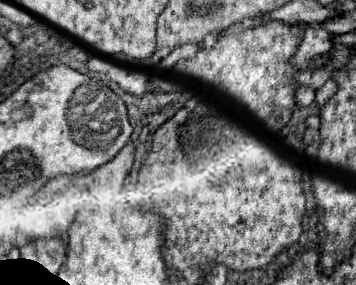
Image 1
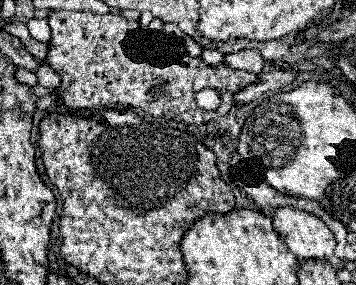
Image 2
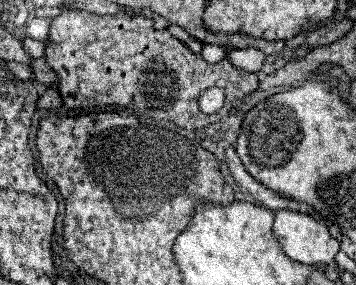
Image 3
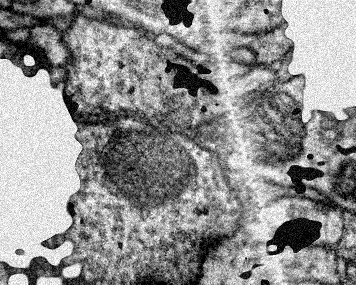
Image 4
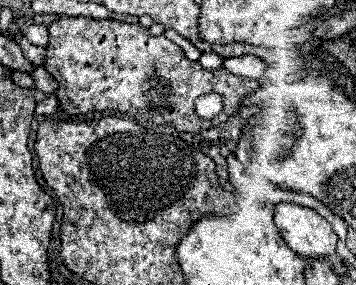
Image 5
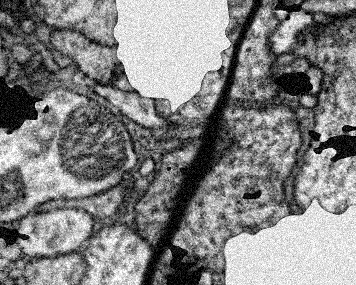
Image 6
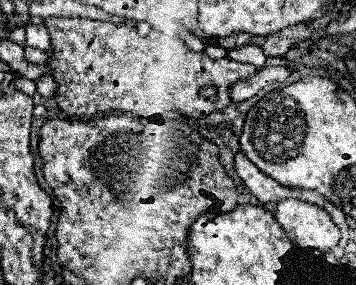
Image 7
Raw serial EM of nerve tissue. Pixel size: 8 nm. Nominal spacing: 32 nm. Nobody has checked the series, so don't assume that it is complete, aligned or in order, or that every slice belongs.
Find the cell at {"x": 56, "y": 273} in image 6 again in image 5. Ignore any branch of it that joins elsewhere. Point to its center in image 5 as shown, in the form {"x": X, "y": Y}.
{"x": 320, "y": 274}

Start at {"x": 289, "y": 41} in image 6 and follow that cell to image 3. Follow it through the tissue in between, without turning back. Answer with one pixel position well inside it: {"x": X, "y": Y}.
{"x": 38, "y": 29}

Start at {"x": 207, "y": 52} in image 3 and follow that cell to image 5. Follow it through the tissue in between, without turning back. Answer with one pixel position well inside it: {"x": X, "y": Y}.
{"x": 212, "y": 62}

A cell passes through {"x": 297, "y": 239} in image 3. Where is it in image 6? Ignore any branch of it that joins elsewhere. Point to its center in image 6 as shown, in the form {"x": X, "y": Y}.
{"x": 55, "y": 232}

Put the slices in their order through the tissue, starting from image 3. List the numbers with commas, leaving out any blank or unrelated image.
3, 5, 2, 7, 1, 4, 6

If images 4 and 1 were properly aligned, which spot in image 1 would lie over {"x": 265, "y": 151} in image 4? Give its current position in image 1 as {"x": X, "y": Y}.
{"x": 100, "y": 139}

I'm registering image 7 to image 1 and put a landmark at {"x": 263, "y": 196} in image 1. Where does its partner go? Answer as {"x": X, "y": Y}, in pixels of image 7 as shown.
{"x": 95, "y": 224}

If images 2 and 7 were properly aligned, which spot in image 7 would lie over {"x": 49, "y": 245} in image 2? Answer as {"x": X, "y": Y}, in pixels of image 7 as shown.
{"x": 47, "y": 251}

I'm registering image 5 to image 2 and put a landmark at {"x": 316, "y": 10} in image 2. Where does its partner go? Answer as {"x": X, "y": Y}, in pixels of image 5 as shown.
{"x": 317, "y": 4}

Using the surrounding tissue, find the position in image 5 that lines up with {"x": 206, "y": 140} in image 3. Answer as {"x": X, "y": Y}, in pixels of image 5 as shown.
{"x": 205, "y": 146}

